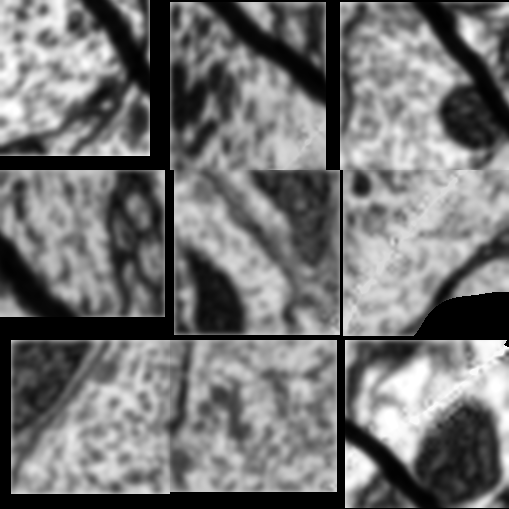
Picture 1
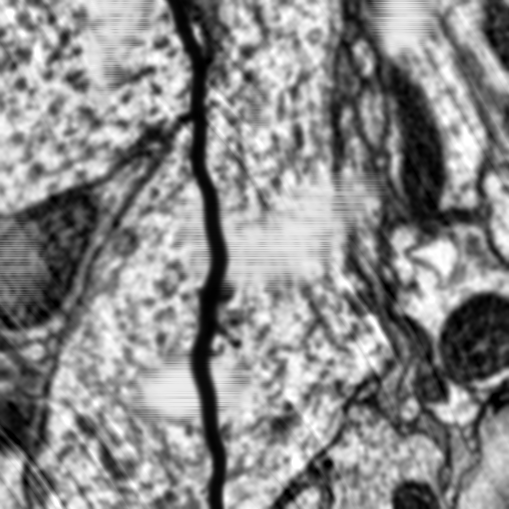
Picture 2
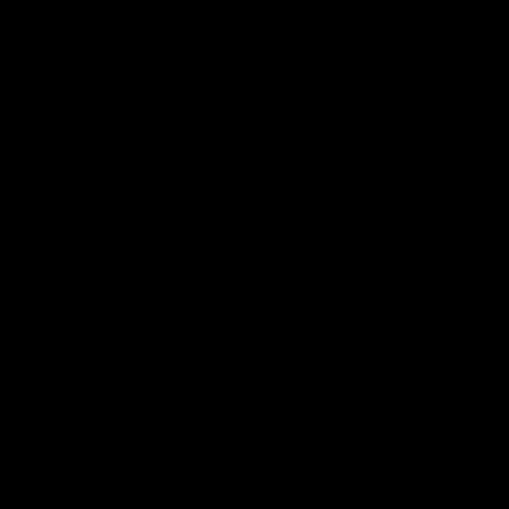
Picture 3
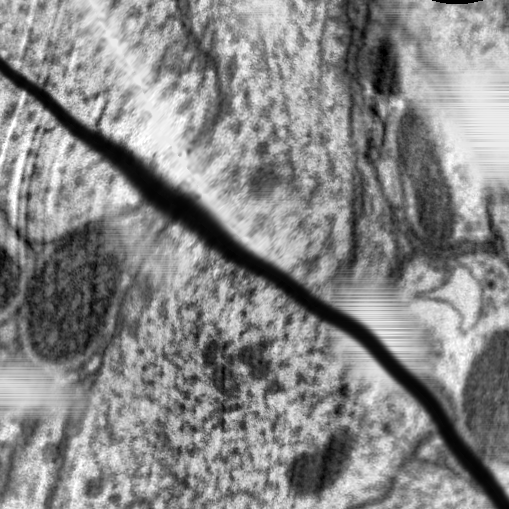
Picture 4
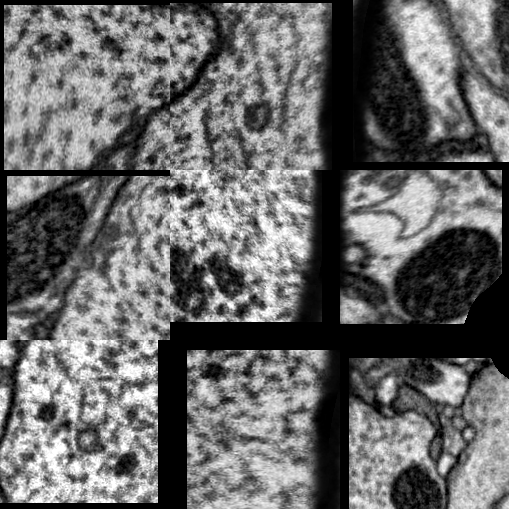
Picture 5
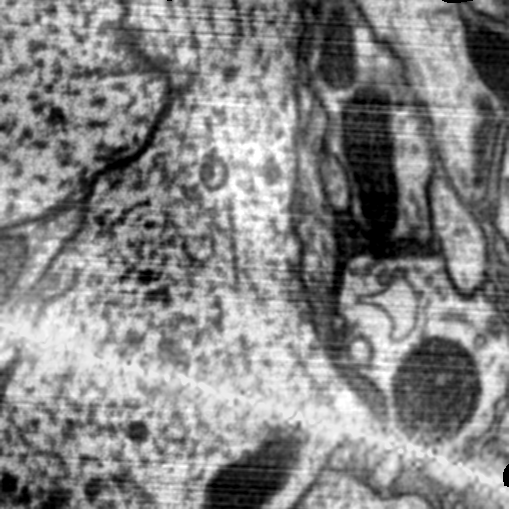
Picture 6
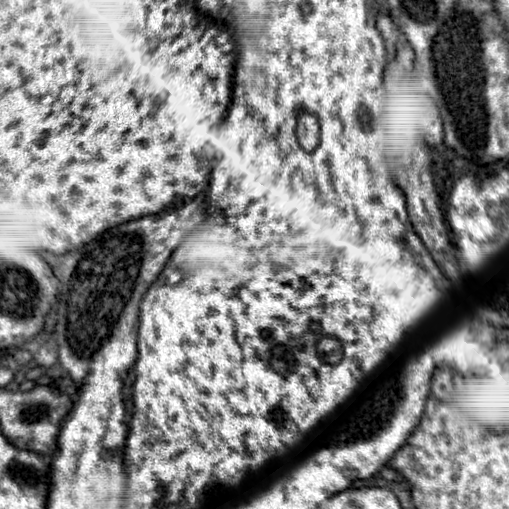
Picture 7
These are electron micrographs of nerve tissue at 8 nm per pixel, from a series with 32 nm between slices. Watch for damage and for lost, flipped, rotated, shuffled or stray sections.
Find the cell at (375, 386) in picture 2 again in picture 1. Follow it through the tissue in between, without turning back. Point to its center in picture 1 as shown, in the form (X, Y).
(378, 495)

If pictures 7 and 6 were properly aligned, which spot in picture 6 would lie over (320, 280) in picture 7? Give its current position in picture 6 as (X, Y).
(180, 292)

